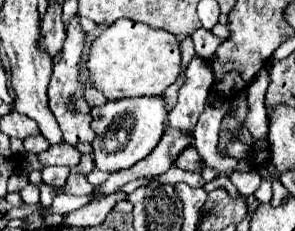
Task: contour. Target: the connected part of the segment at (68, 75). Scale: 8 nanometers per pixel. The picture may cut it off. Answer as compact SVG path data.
M72 16L70 24L66 26L66 40L62 48L62 58L54 64L54 72L48 84L48 98L50 98L50 108L64 132L64 140L68 144L76 142L92 142L94 140L94 130L90 128L90 110L92 106L84 98L84 82L80 80L80 70L78 64L82 60L82 50L84 50L84 38L86 32L80 28L80 18Z

